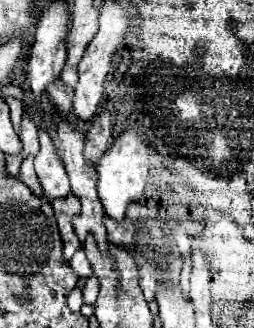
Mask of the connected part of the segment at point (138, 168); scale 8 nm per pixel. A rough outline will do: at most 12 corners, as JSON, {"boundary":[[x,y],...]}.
{"boundary":[[134,130],[102,156],[98,194],[112,220],[144,196],[148,150]]}

